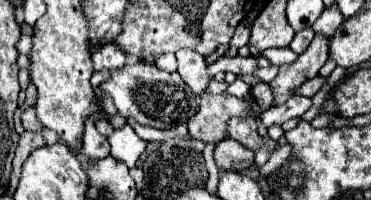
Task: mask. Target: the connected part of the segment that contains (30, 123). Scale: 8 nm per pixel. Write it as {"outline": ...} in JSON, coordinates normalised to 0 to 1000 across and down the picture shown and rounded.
{"outline":[[[86,540],[59,560],[59,630],[65,630],[65,650],[119,650],[119,630],[102,610],[102,590],[97,590]]]}

